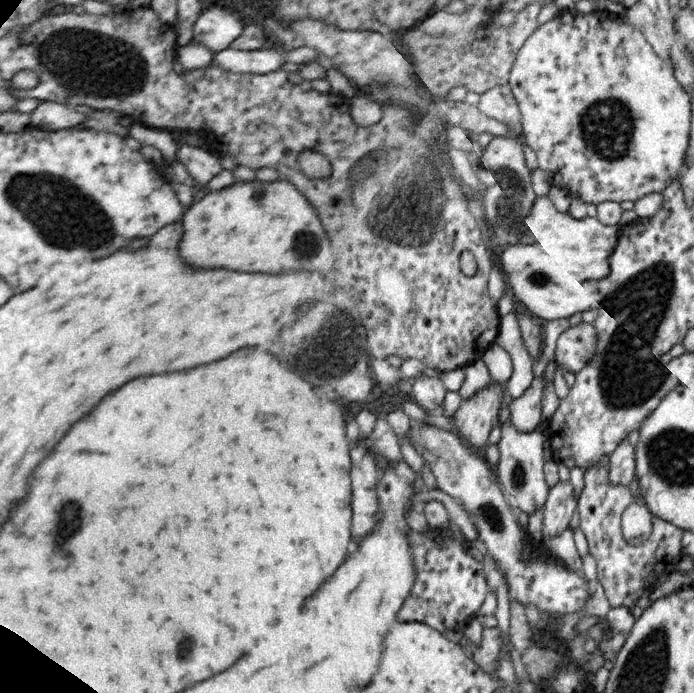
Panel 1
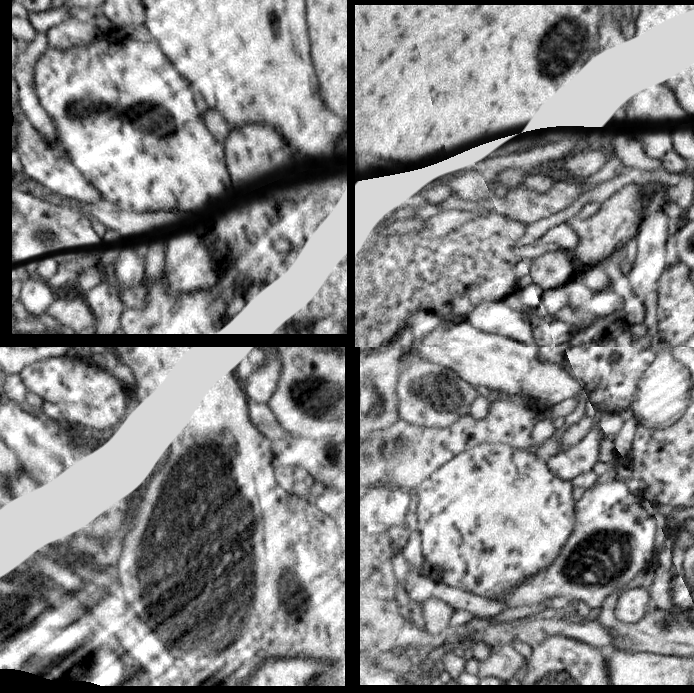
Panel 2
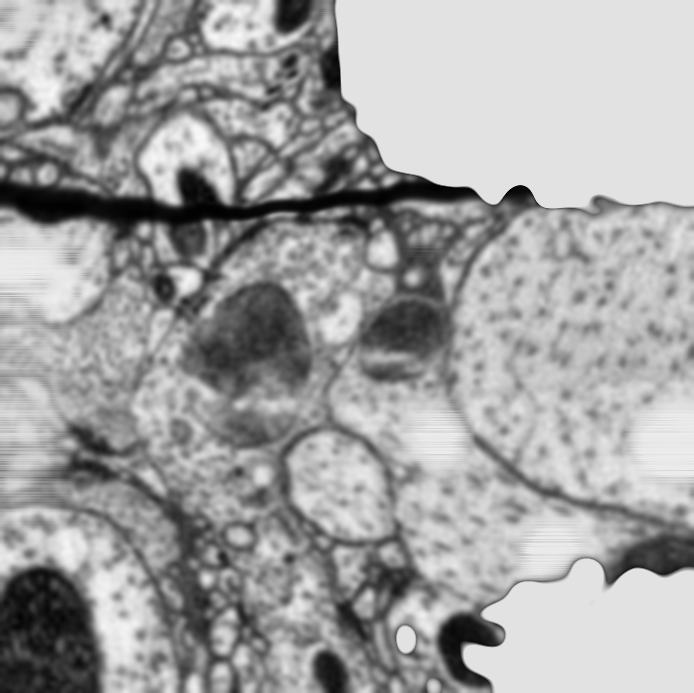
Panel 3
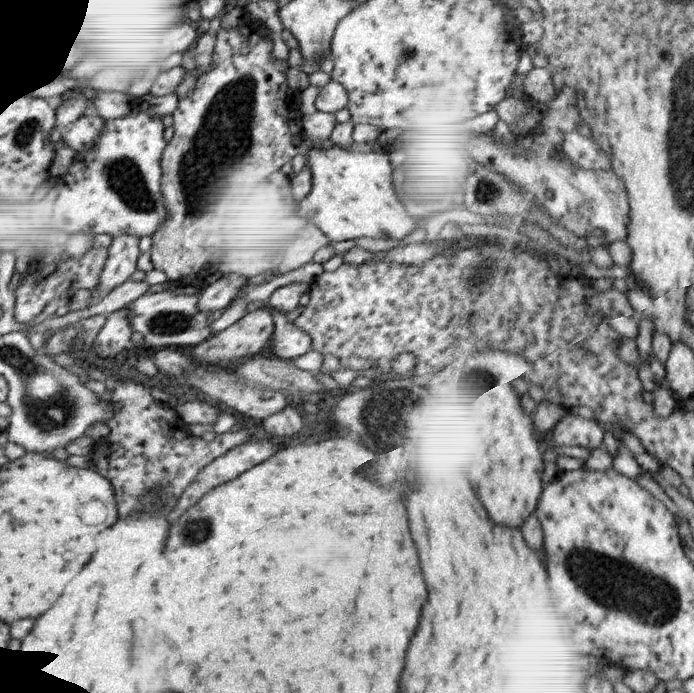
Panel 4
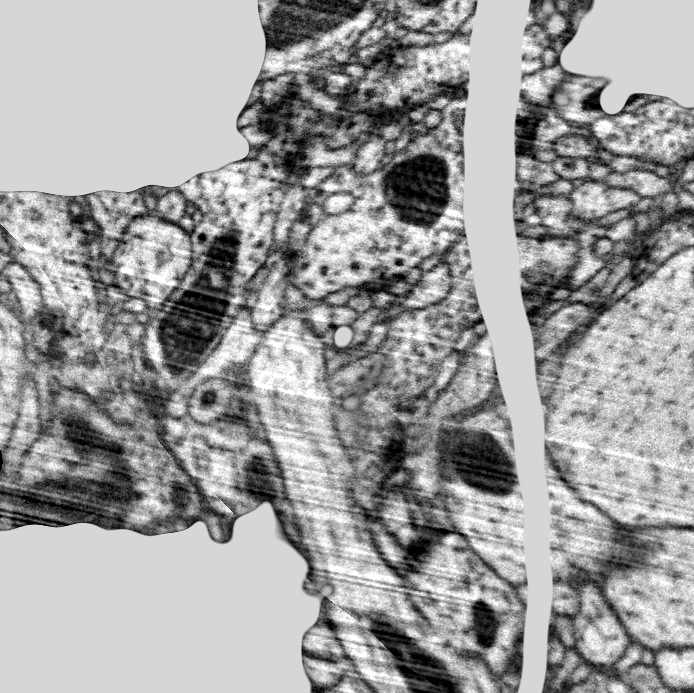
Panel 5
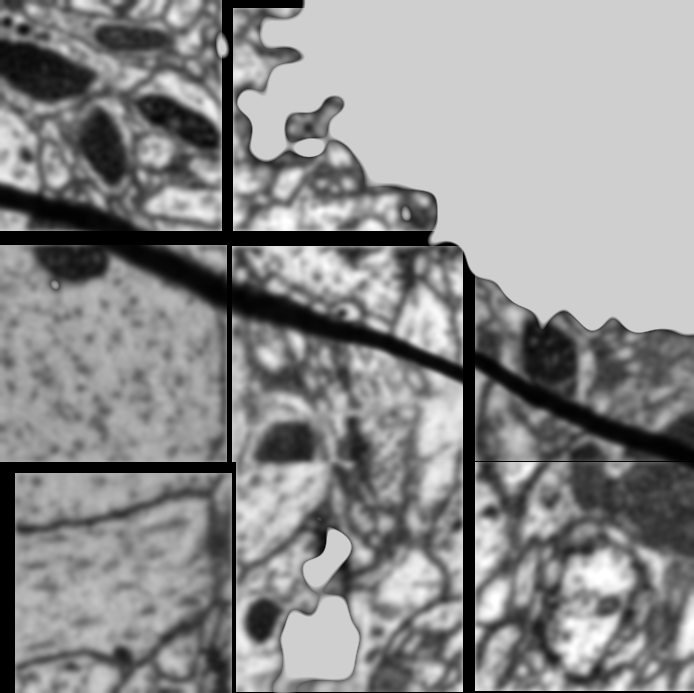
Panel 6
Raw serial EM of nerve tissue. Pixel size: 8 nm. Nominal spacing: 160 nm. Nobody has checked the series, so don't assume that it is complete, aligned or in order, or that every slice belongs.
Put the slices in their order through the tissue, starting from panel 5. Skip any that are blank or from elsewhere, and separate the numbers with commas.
5, 6, 2, 4, 1, 3

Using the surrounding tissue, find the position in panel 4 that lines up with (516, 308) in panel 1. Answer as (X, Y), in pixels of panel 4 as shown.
(320, 229)

